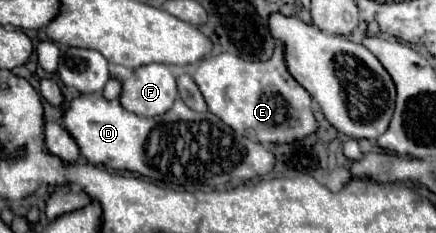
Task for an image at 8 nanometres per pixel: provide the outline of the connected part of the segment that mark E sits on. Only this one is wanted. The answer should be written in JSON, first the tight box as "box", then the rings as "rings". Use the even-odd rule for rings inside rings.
{"box":[193,46,317,144],"rings":[[[281,46],[265,62],[249,62],[233,54],[207,56],[193,74],[209,110],[235,132],[259,144],[293,144],[317,132],[309,92],[287,72]]]}

